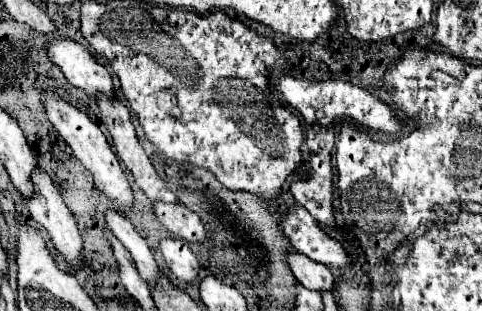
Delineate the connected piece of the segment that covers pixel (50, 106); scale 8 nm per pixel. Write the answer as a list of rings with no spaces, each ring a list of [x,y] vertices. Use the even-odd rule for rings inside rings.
[[[43,89],[43,91],[41,91],[41,101],[43,101],[43,105],[45,105],[45,115],[47,115],[49,123],[51,123],[51,125],[57,129],[57,133],[65,139],[65,143],[71,147],[73,155],[85,165],[85,169],[91,171],[91,175],[93,175],[93,179],[95,179],[95,185],[97,185],[101,191],[105,191],[111,199],[115,199],[119,205],[123,205],[123,207],[133,205],[133,193],[131,193],[129,181],[127,181],[127,177],[125,177],[125,173],[123,173],[123,169],[121,169],[121,165],[119,165],[117,155],[113,153],[113,149],[111,149],[111,145],[109,145],[105,133],[97,127],[97,123],[93,123],[93,121],[89,119],[89,115],[83,113],[81,109],[69,105],[59,93],[53,93],[53,91]]]

